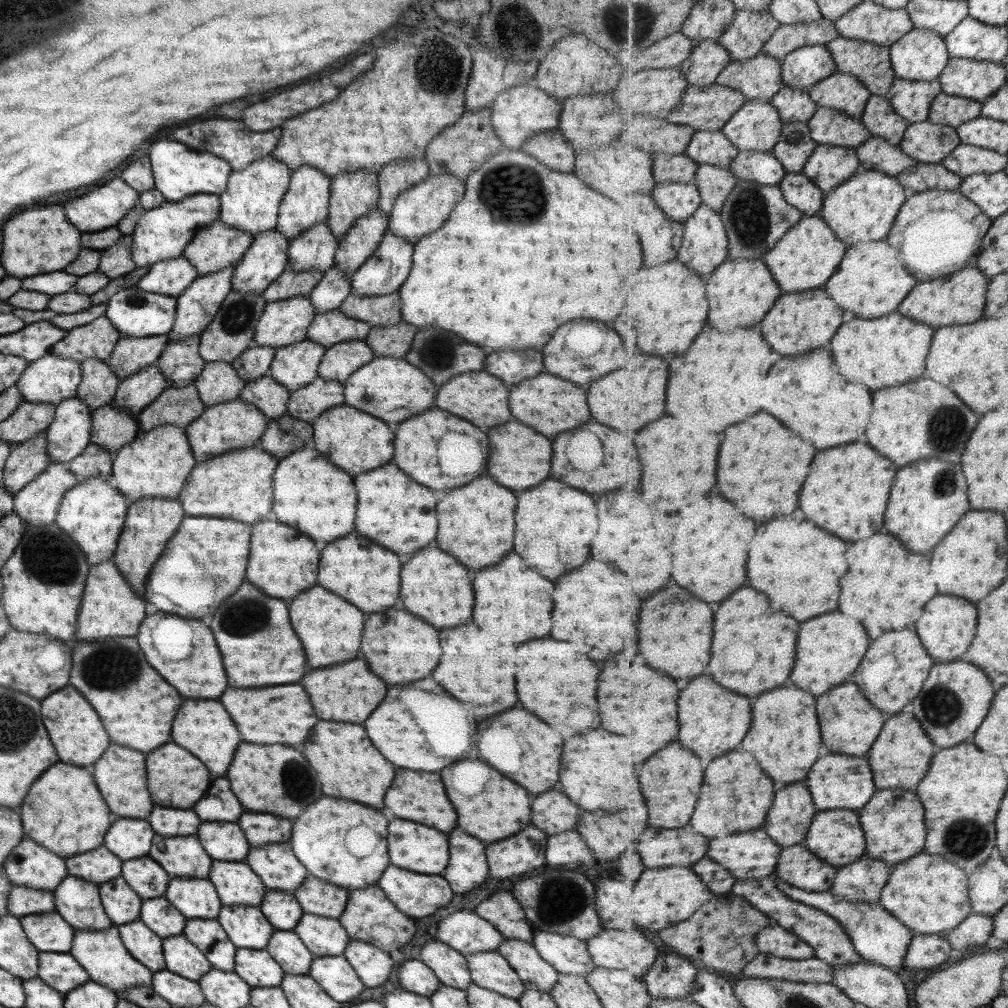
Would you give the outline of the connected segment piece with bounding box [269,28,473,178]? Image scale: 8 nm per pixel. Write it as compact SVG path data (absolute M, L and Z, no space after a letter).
M425 30L417 34L417 38L411 38L407 44L399 46L387 46L387 48L377 48L373 68L367 70L363 76L359 76L355 82L351 82L337 98L335 102L327 102L325 106L319 106L315 110L309 110L309 114L299 114L297 118L284 120L280 124L281 134L276 142L275 148L270 152L270 156L283 163L290 171L297 170L300 166L310 166L322 172L323 175L331 178L339 171L365 170L378 174L389 162L395 162L398 158L422 158L425 154L427 143L447 126L455 124L459 117L466 111L464 109L464 92L468 83L469 70L472 68L472 54L468 46L463 42L457 42L449 34L441 34L439 30Z

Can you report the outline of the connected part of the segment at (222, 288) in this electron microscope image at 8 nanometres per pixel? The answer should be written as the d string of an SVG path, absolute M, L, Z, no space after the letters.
M235 264L214 272L197 277L191 284L175 298L175 316L169 332L165 335L169 340L181 339L192 334L200 334L207 328L212 318L217 314L226 294L231 291L231 273Z

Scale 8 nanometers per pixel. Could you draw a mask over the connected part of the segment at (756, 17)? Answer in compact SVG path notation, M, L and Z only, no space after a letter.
M738 10L719 42L730 51L733 60L745 62L762 52L779 26L779 20L769 10Z

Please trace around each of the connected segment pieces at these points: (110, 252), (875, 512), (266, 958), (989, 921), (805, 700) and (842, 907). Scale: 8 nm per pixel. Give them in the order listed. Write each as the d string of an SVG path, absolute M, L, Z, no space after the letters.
M122 235L109 248L101 250L98 270L108 279L114 279L128 272L136 266L131 258L132 236Z
M869 444L837 446L821 452L805 482L801 494L801 510L805 518L839 534L843 540L865 540L881 532L891 488L895 484L897 464L873 450Z
M237 948L233 971L250 989L279 987L285 975L265 949Z
M973 914L966 921L949 932L947 940L957 948L957 940L965 940L965 948L971 946L983 946L993 935L993 917Z
M779 688L763 694L755 706L755 722L751 726L751 734L743 740L745 750L759 758L759 764L775 782L795 784L807 778L811 768L821 756L821 726L817 718L817 700L813 694L799 688Z
M774 874L773 877L777 888L789 898L807 906L812 906L812 908L821 910L837 919L851 937L858 953L862 954L863 961L886 966L891 970L895 970L895 972L903 966L915 932L887 911L887 908L883 907L880 902L849 902L846 898L838 898L838 895L831 892L831 890L818 892L799 889L790 883L784 882L783 879L779 879L777 874Z

